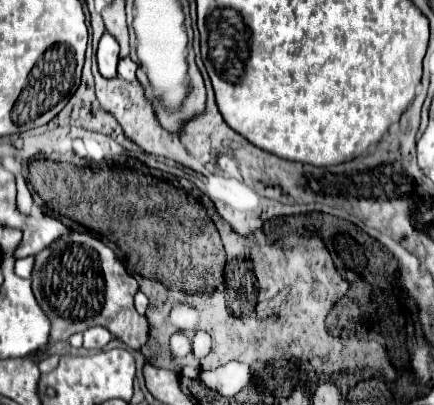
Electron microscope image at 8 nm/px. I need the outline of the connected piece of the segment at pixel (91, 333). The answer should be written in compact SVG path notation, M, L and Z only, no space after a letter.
M90 327L84 331L84 347L86 349L102 349L108 345L112 335L104 327Z

